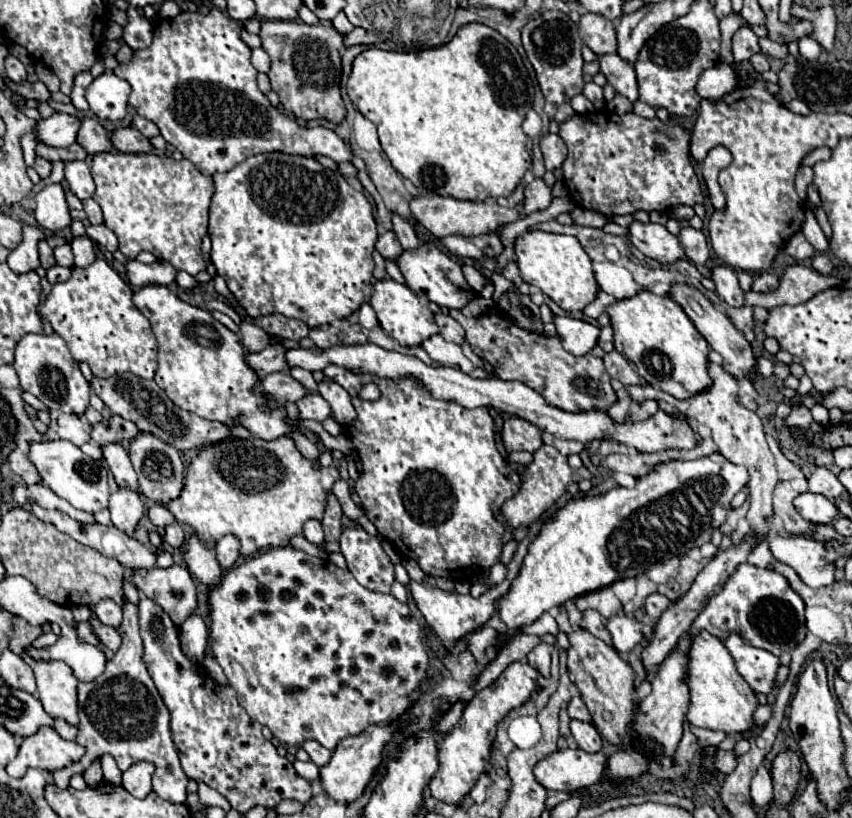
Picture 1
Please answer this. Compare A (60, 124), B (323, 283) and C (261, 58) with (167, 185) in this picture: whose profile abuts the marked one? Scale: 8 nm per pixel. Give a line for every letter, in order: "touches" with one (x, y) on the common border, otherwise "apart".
A: apart
B: touches (210, 203)
C: apart

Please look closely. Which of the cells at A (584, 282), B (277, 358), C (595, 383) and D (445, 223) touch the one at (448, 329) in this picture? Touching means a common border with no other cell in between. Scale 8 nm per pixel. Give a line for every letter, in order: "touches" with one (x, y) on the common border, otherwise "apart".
A: apart
B: apart
C: touches (458, 324)
D: apart

